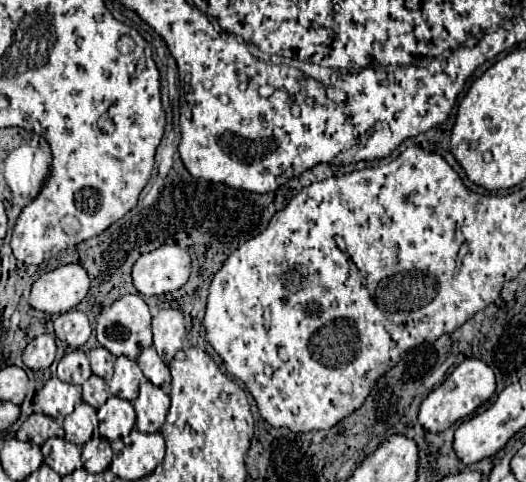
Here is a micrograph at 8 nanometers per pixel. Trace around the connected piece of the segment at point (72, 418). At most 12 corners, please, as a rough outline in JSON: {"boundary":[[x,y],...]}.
{"boundary":[[79,403],[63,421],[65,439],[85,445],[95,429],[95,409]]}

